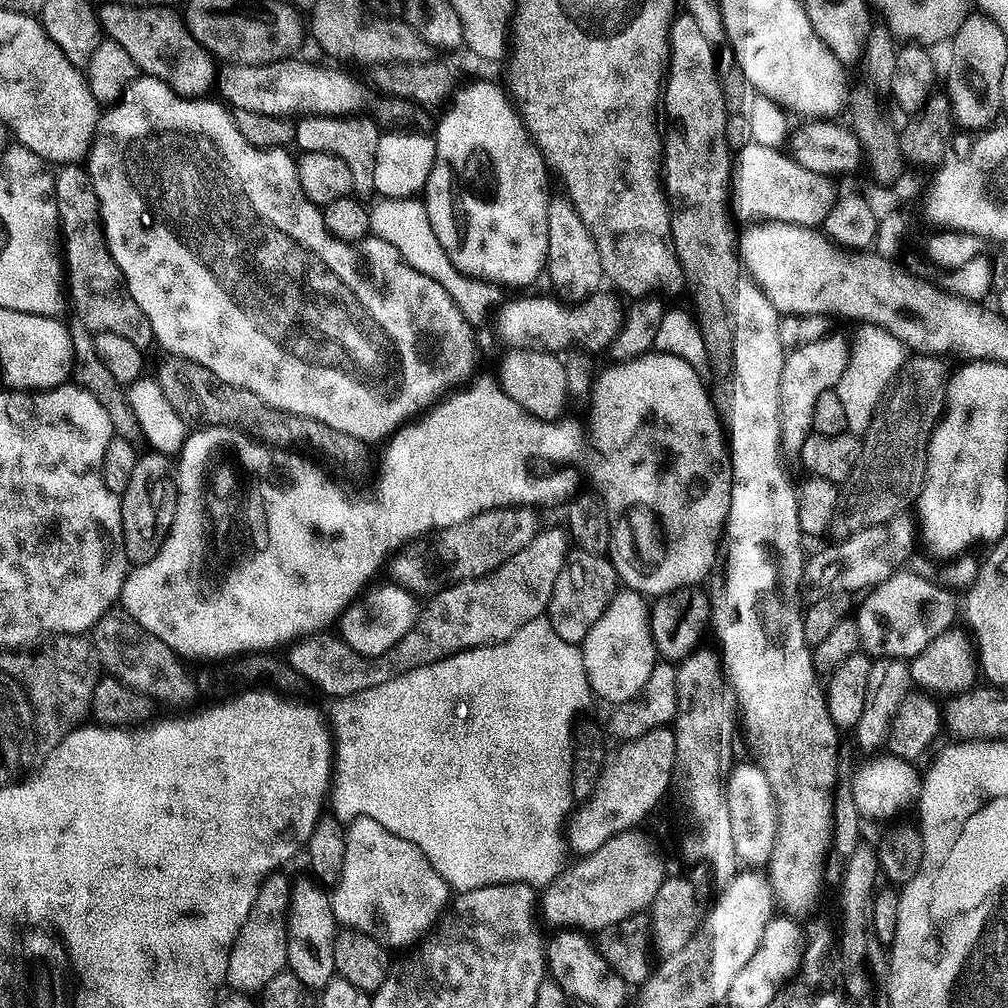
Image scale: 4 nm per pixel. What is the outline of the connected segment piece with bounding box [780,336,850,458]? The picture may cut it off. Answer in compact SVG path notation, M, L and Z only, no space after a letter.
M824 336L787 353L780 379L780 446L785 457L799 457L813 431L814 405L818 394L831 391L839 384L848 365L849 341L840 336Z

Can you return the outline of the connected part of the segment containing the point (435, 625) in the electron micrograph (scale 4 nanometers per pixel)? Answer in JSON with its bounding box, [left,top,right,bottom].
[286,527,570,698]

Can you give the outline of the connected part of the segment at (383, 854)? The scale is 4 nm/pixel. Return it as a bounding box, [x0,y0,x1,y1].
[331,816,450,949]

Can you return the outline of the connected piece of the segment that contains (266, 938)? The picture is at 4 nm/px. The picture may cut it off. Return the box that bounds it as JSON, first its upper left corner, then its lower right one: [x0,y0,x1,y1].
[226,870,292,994]

